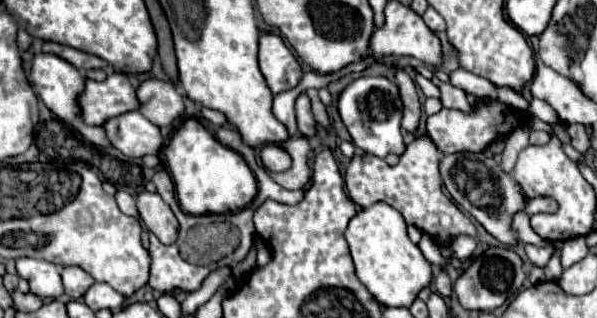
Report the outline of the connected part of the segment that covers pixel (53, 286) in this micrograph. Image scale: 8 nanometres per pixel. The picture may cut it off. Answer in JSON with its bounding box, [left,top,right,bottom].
[16,257,64,299]

